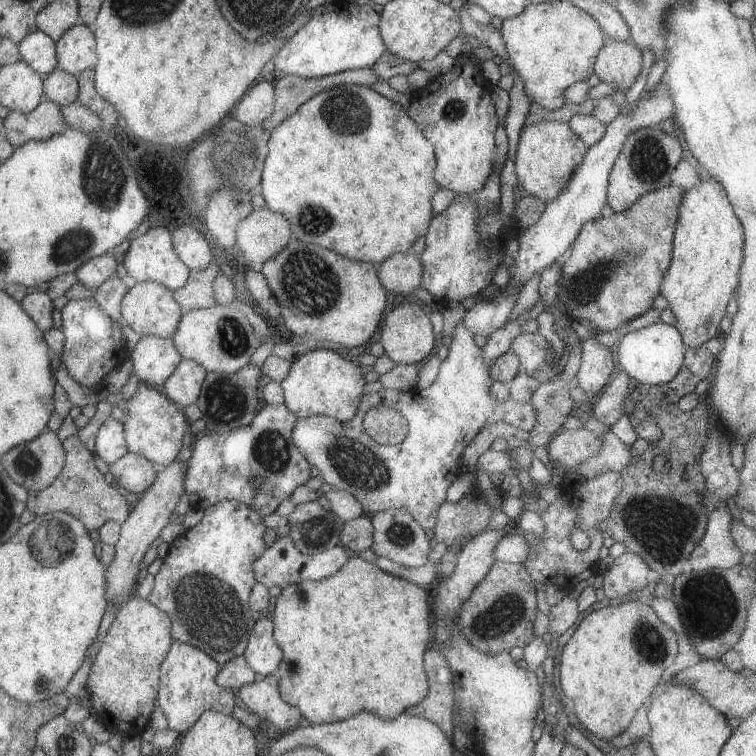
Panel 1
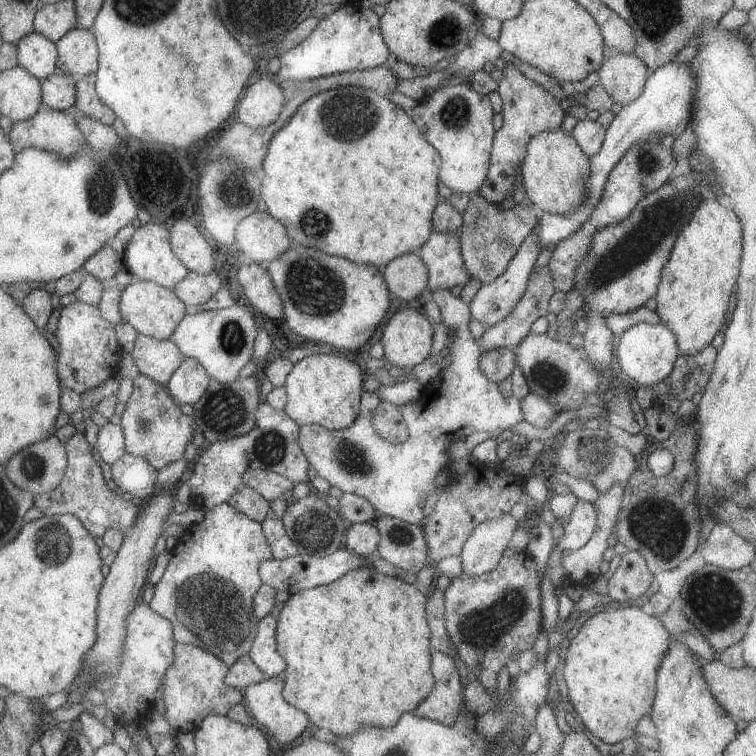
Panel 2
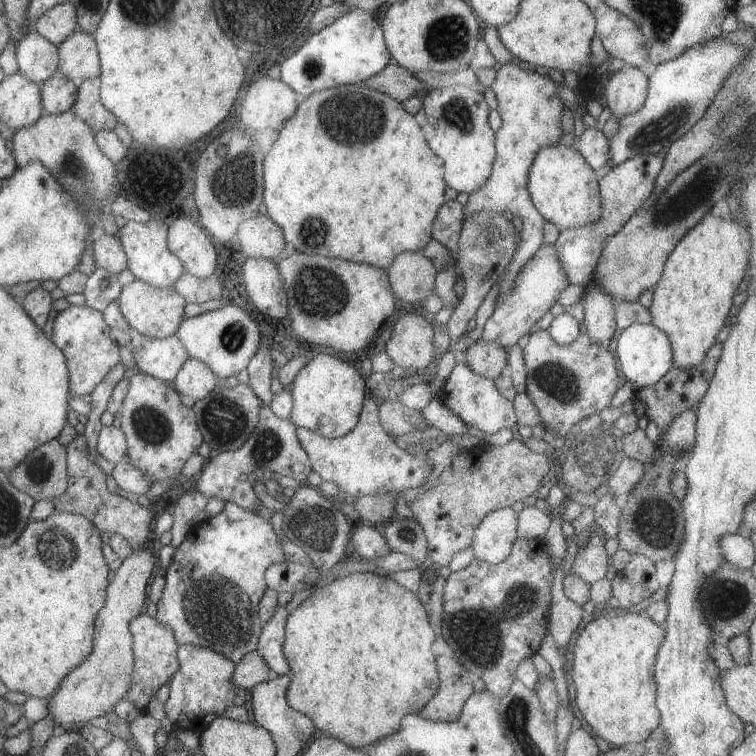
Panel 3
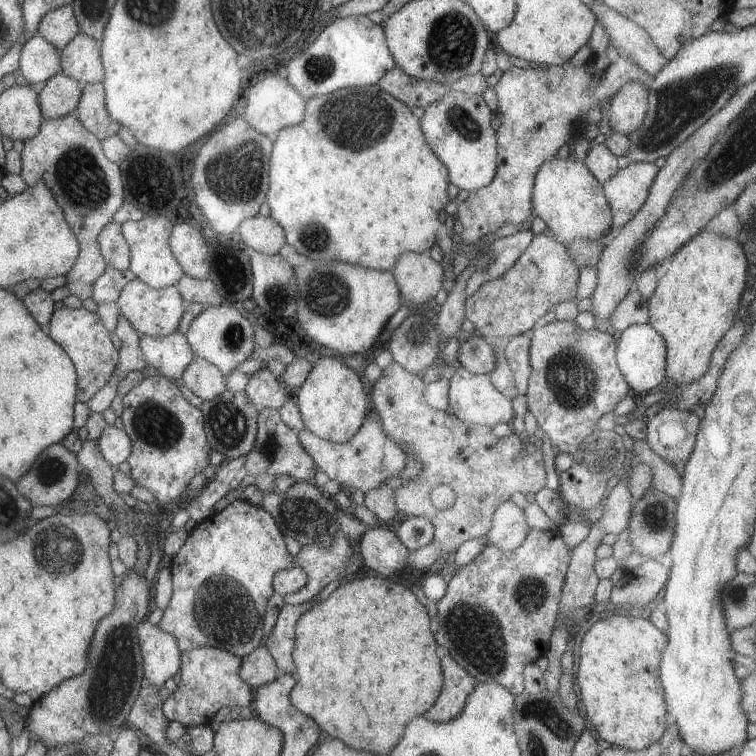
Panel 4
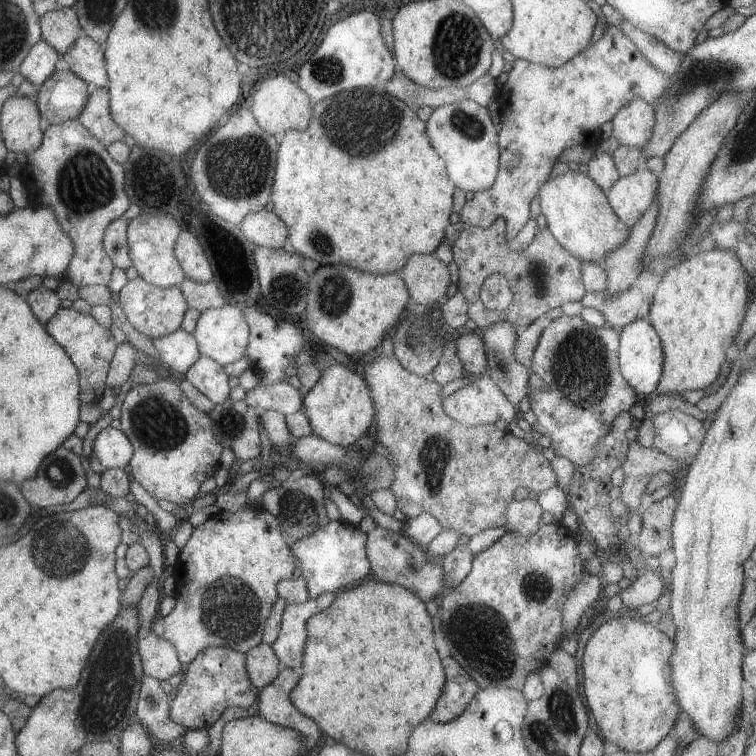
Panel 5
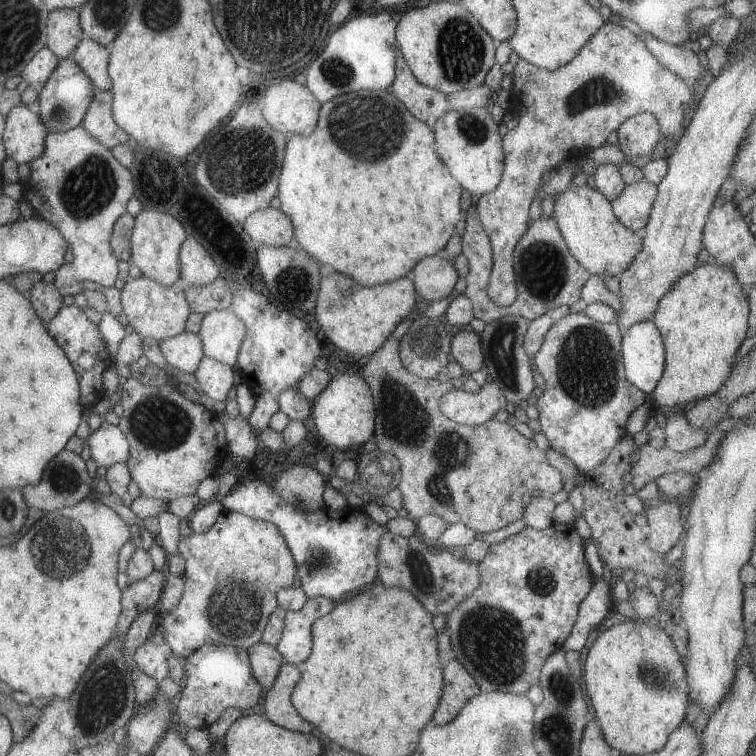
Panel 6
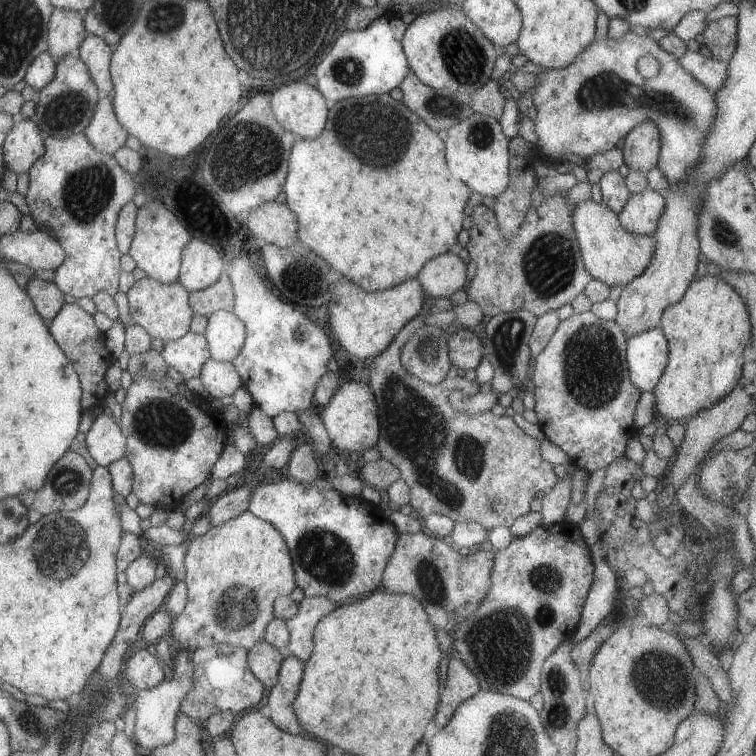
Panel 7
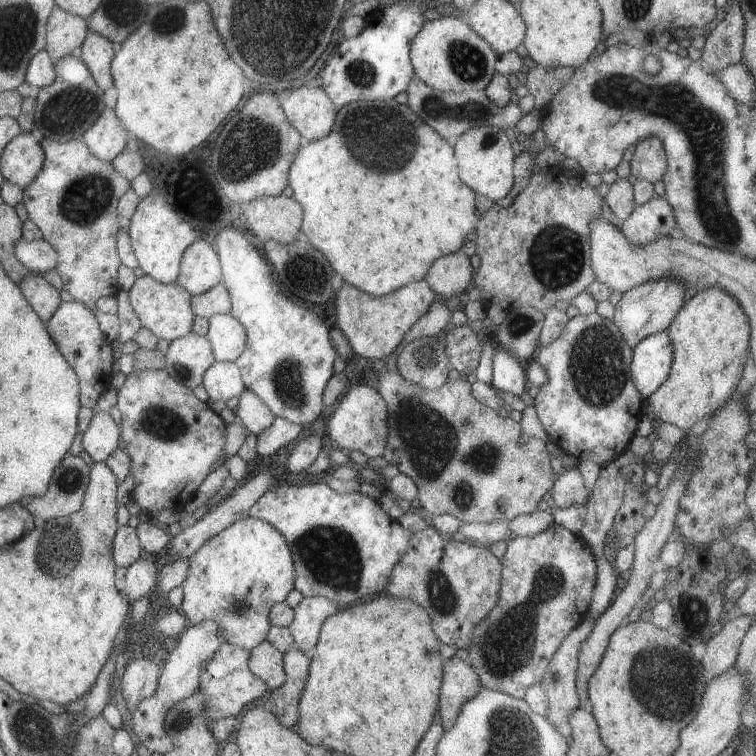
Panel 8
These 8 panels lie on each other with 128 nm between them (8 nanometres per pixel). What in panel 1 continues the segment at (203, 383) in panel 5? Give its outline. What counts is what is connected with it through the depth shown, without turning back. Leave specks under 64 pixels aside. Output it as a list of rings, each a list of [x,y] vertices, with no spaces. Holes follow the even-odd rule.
[[[183,358],[174,374],[166,379],[162,391],[184,410],[190,404],[197,404],[206,375],[207,370],[198,362]]]

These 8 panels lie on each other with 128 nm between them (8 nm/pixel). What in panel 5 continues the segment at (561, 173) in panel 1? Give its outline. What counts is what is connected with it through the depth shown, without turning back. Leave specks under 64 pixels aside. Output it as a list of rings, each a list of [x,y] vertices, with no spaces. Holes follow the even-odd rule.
[[[568,170],[562,176],[548,177],[540,186],[536,198],[540,201],[542,215],[546,217],[550,233],[580,261],[605,258],[607,253],[619,248],[629,238],[629,230],[610,207],[606,194],[588,174]]]

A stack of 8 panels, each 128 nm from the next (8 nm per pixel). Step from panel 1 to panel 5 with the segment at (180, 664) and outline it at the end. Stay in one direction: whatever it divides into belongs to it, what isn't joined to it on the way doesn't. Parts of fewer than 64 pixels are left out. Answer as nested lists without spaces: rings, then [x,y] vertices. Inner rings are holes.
[[[225,647],[203,649],[184,667],[182,683],[171,696],[169,718],[187,729],[209,729],[228,707],[249,709],[260,690],[248,679],[247,656]]]

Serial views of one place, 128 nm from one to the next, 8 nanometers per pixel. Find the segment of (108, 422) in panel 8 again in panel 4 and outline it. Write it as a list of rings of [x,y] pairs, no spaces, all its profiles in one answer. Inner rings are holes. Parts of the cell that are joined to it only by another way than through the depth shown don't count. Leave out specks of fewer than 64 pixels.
[[[107,425],[98,440],[99,450],[103,458],[112,468],[128,461],[131,454],[131,441],[123,429],[114,425]]]

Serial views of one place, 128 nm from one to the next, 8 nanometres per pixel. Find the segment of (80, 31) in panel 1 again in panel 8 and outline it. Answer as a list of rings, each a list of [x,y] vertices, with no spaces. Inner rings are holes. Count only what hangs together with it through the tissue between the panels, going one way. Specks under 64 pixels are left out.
[[[89,30],[86,40],[82,43],[82,52],[80,52],[80,58],[88,66],[98,86],[104,90],[107,107],[113,109],[119,92],[113,81],[111,62],[117,51],[117,45],[111,40]]]

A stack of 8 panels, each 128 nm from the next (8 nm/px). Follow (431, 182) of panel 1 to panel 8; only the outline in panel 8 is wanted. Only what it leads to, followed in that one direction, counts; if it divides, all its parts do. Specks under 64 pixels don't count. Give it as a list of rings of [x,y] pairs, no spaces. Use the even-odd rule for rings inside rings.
[[[396,100],[352,102],[352,104],[346,104],[340,110],[337,110],[335,120],[333,130],[325,138],[305,142],[301,146],[296,160],[294,160],[292,168],[290,168],[290,178],[292,178],[290,186],[294,191],[292,197],[303,209],[302,232],[310,240],[311,246],[320,250],[324,257],[330,260],[332,268],[338,274],[346,276],[344,278],[346,283],[356,286],[356,288],[367,294],[383,296],[404,287],[410,282],[424,280],[434,260],[462,250],[467,242],[467,235],[475,230],[476,221],[479,218],[476,211],[476,193],[459,178],[453,147],[430,126],[424,124],[408,106],[402,106]]]

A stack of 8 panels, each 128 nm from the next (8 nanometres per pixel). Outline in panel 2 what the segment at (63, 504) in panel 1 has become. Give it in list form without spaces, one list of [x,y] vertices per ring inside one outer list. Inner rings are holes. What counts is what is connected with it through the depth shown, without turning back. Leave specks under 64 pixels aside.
[[[74,433],[65,444],[67,450],[66,472],[62,477],[62,482],[56,490],[33,495],[34,506],[42,514],[61,515],[72,514],[80,519],[84,528],[92,536],[103,537],[106,530],[113,528],[122,532],[123,535],[130,532],[134,522],[140,518],[140,508],[135,506],[131,500],[125,500],[122,495],[112,491],[102,475],[100,465],[92,455],[92,447],[88,445],[88,439],[83,433]]]

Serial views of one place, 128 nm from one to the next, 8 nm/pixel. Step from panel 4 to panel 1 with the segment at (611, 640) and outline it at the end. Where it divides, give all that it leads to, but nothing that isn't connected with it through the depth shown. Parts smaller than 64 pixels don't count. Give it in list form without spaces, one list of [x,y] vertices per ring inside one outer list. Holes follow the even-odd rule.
[[[631,601],[594,610],[580,622],[563,648],[560,658],[560,681],[564,694],[574,702],[582,726],[604,741],[626,732],[634,714],[658,692],[662,676],[674,664],[678,654],[678,636],[658,618],[646,602]]]

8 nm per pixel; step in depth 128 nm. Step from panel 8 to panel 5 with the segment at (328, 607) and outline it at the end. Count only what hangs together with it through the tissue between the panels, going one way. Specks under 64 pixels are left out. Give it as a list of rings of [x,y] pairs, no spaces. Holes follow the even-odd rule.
[[[344,586],[340,590],[334,592],[326,592],[319,595],[318,598],[309,599],[302,603],[288,603],[283,611],[283,616],[281,619],[281,630],[278,639],[274,644],[271,645],[273,652],[276,654],[278,661],[281,663],[282,667],[287,667],[289,670],[298,671],[297,676],[302,677],[303,671],[303,649],[306,645],[307,631],[306,622],[317,613],[325,610],[332,604],[336,599],[336,596],[346,590]]]

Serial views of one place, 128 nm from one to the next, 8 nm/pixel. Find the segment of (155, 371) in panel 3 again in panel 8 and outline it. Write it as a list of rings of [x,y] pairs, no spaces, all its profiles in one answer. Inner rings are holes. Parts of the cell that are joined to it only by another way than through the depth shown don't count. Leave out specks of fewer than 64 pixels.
[[[194,332],[173,340],[165,355],[166,372],[187,388],[203,384],[206,370],[216,362],[210,340]]]

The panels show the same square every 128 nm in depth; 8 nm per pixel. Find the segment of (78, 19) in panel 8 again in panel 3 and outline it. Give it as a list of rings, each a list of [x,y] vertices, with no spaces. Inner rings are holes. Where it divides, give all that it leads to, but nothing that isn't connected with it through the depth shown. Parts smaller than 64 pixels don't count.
[[[73,2],[58,4],[44,12],[36,20],[33,30],[58,47],[68,36],[78,30],[77,11]]]

